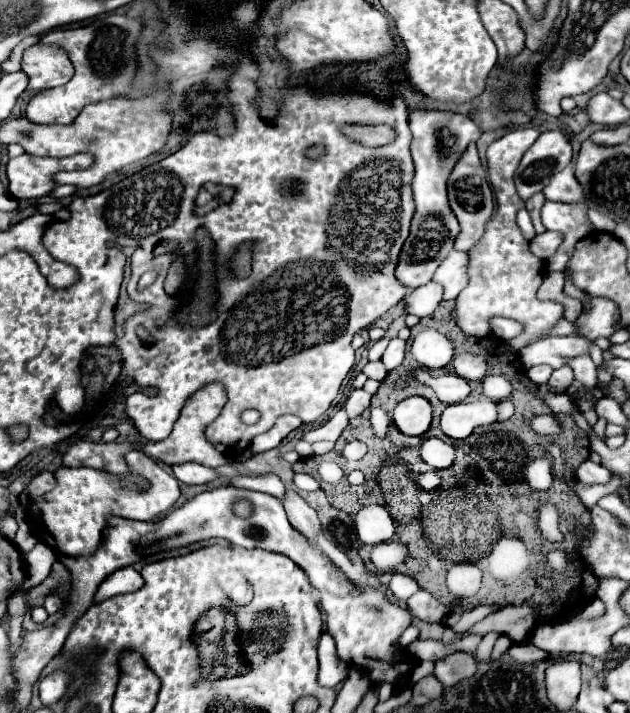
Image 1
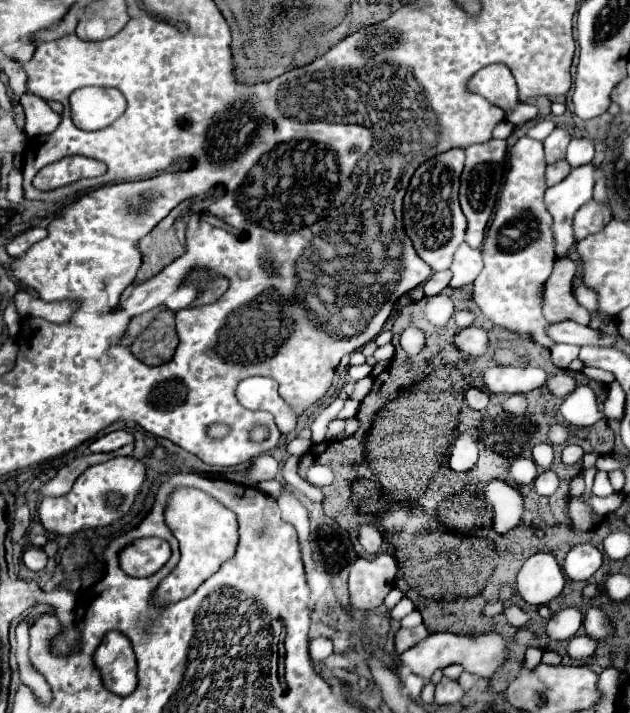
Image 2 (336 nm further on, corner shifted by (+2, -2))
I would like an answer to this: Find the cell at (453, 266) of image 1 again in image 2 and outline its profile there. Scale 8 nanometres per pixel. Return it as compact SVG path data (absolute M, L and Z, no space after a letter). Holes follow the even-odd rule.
M462 242L454 254L454 262L450 266L452 270L452 280L450 286L452 288L460 288L466 284L472 284L476 280L476 276L482 270L482 256L478 248L470 248L466 242Z

